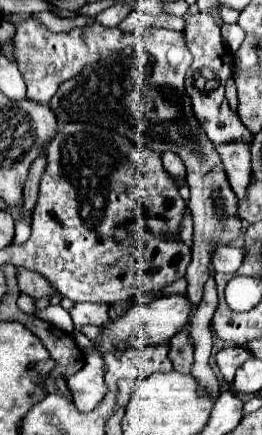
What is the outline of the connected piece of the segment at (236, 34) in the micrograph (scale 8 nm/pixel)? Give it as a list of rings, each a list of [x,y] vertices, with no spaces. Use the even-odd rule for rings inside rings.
[[[225,24],[221,28],[221,34],[225,36],[225,44],[235,50],[241,42],[243,42],[243,30],[237,26],[237,24]]]

